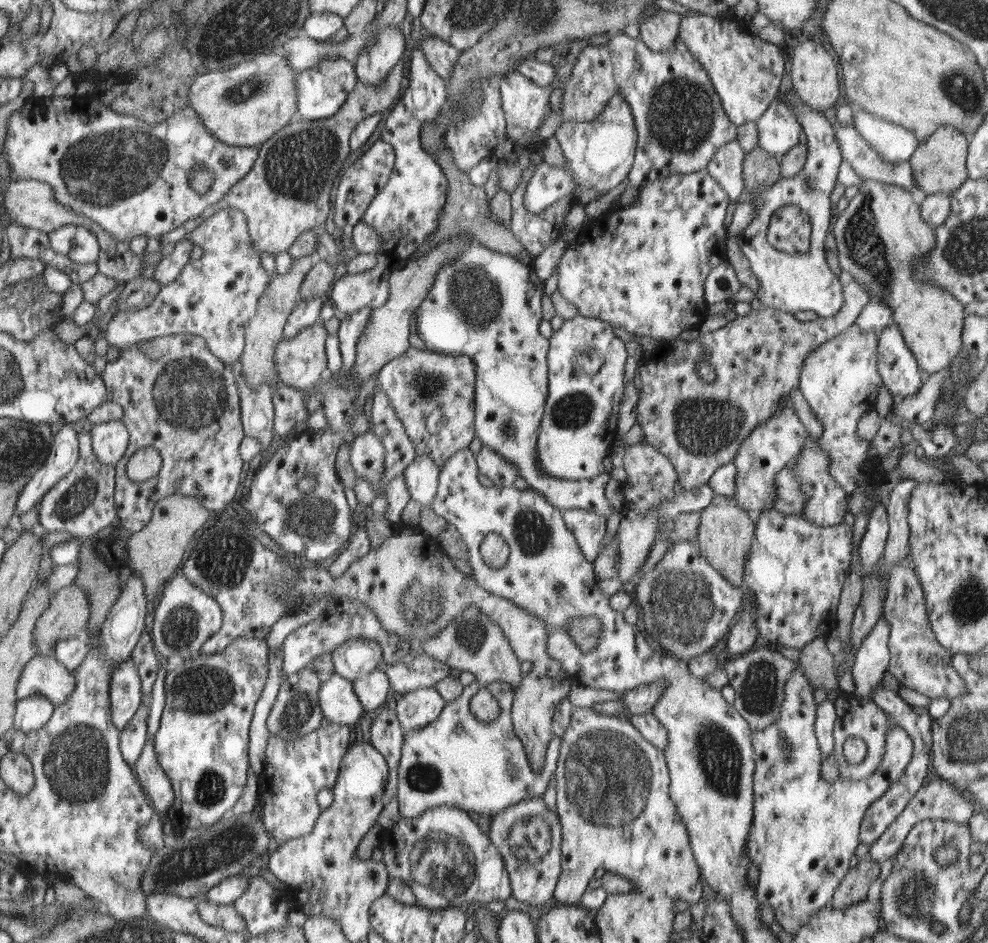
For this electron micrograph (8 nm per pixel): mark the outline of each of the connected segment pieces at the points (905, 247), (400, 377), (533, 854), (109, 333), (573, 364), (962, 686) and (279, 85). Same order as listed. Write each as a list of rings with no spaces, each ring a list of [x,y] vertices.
[[[860,178],[858,193],[848,202],[844,212],[838,215],[834,224],[838,262],[840,269],[852,275],[852,279],[862,284],[870,299],[877,299],[892,310],[892,322],[898,326],[906,346],[916,357],[918,367],[924,374],[932,374],[949,367],[962,345],[965,306],[936,283],[916,281],[913,278],[915,267],[921,264],[936,247],[935,230],[924,223],[920,206],[914,201],[908,189],[895,184],[882,183],[870,178]]]
[[[408,347],[403,355],[397,356],[386,364],[377,374],[374,389],[386,391],[392,407],[401,417],[402,425],[412,441],[416,455],[428,455],[442,468],[453,455],[468,449],[476,436],[475,432],[475,384],[477,368],[471,356],[424,351]]]
[[[543,798],[520,800],[520,803],[490,818],[487,834],[506,862],[514,898],[536,909],[548,904],[562,871],[562,824],[557,812],[548,810]]]
[[[220,209],[204,222],[189,227],[186,236],[190,243],[202,248],[202,256],[198,260],[191,260],[174,283],[162,286],[147,308],[119,312],[113,316],[102,336],[107,340],[108,346],[116,346],[121,351],[135,346],[137,342],[146,342],[166,335],[202,336],[214,355],[220,357],[225,364],[238,366],[240,355],[246,346],[247,327],[258,312],[261,297],[268,292],[272,276],[264,270],[261,256],[252,247],[247,216],[242,209]]]
[[[582,315],[573,316],[570,319],[564,320],[558,331],[553,331],[550,335],[551,351],[548,352],[548,381],[551,382],[548,387],[548,416],[543,416],[542,429],[539,432],[539,442],[536,444],[536,455],[538,455],[538,465],[542,471],[546,471],[552,477],[560,477],[560,479],[568,480],[584,480],[593,479],[594,477],[604,473],[606,468],[602,466],[604,456],[608,456],[608,448],[612,446],[612,442],[618,438],[616,432],[616,414],[618,414],[618,402],[622,402],[624,395],[624,360],[626,360],[626,352],[624,352],[624,342],[622,339],[616,338],[612,334],[612,328],[608,328],[608,322],[602,319],[592,317],[584,317]]]
[[[907,555],[902,562],[898,562],[886,582],[886,604],[882,610],[882,617],[890,623],[888,634],[889,670],[888,672],[898,680],[901,687],[910,688],[932,698],[953,698],[968,696],[968,686],[958,671],[950,665],[950,651],[942,646],[932,630],[926,612],[924,590],[914,570],[914,560]]]
[[[279,50],[260,55],[247,63],[240,63],[225,71],[214,71],[196,78],[188,88],[186,98],[192,105],[206,129],[220,141],[228,145],[254,147],[260,146],[264,141],[274,136],[282,128],[288,126],[297,119],[298,95],[296,95],[296,76],[299,72],[288,65],[288,59],[284,59]]]

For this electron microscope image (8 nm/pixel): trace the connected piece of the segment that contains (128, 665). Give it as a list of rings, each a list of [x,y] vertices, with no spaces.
[[[132,656],[124,660],[111,681],[111,720],[120,731],[135,718],[140,708],[140,676]]]

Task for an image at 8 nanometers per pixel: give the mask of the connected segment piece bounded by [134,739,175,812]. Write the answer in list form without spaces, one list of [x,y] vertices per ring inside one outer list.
[[[147,740],[145,748],[138,761],[135,762],[134,767],[136,768],[139,784],[156,806],[156,810],[167,812],[174,803],[175,795],[168,776],[157,763],[154,748],[154,740]]]

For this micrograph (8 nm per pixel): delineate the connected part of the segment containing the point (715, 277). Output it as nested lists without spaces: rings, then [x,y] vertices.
[[[727,262],[718,264],[707,277],[707,302],[710,305],[722,301],[730,301],[738,295],[740,288],[744,288],[737,280],[733,267]]]

